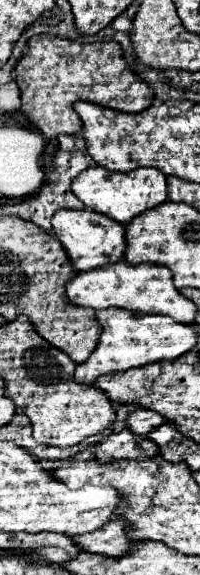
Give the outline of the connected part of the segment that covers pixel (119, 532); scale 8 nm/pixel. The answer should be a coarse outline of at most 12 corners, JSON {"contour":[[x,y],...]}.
{"contour":[[121,517],[73,541],[83,551],[121,557],[139,541],[125,537]]}

